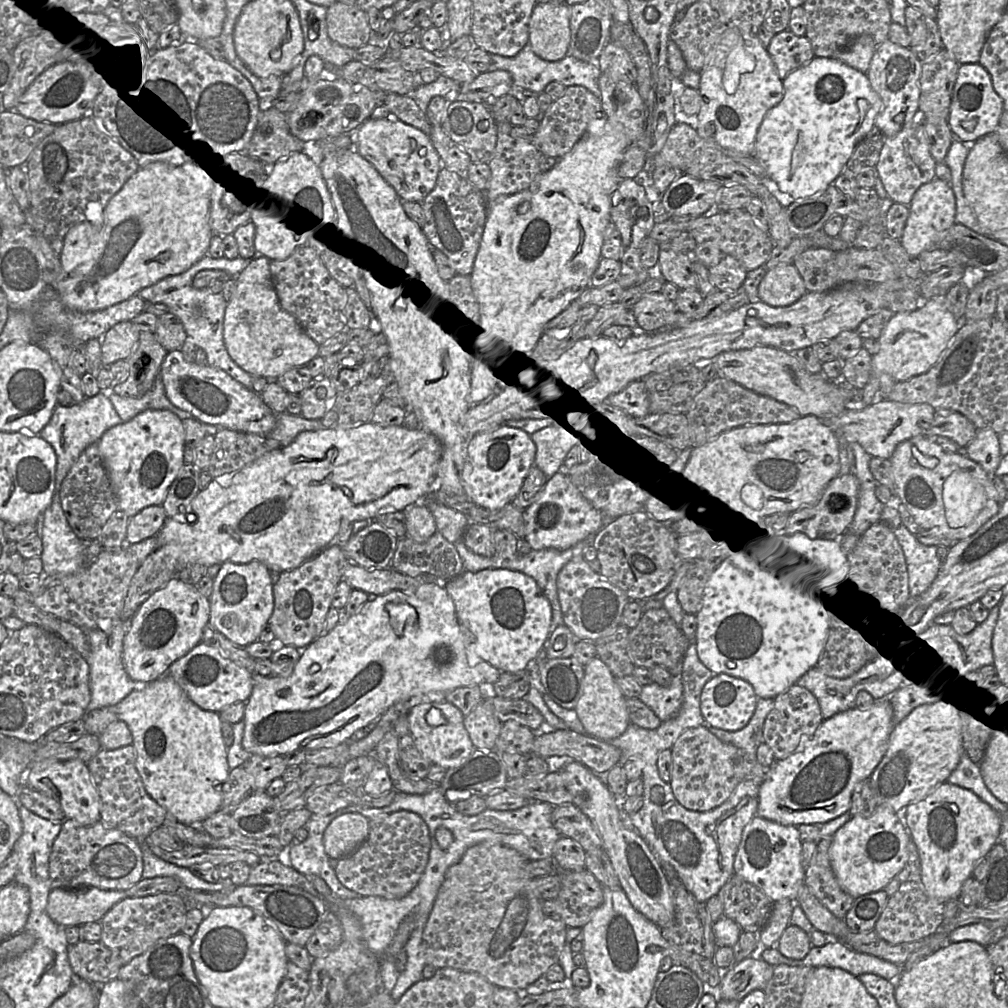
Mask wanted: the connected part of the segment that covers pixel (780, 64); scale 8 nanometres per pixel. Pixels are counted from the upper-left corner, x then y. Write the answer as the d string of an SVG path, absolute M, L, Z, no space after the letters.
M789 29L775 34L767 47L781 80L808 64L815 54L806 36L797 36Z

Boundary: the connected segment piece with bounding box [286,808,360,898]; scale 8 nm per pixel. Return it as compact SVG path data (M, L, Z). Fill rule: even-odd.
M344 808L329 815L312 813L305 825L308 830L307 839L300 844L289 846L286 849L286 860L290 866L305 876L315 875L322 878L336 896L357 898L359 894L346 888L338 880L323 843L324 832L328 825L333 819L343 814L346 814Z

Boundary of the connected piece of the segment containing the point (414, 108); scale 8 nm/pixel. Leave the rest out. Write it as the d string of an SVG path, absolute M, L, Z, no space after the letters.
M386 93L383 104L396 118L408 125L411 125L429 136L432 125L417 105L416 101L408 95Z

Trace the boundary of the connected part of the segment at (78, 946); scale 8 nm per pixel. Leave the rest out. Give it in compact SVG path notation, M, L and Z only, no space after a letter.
M80 940L69 945L69 962L76 978L103 985L118 978L123 966L113 952L99 942Z

